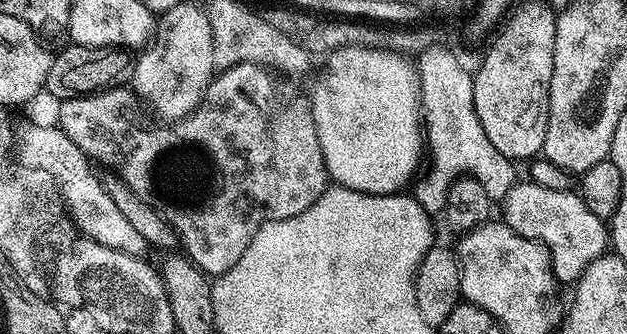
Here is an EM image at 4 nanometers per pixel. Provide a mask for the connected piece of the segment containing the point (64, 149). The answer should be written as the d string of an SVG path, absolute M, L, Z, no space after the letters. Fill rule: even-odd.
M56 125L33 126L25 135L19 138L19 150L32 165L48 167L51 175L55 176L59 189L63 193L66 207L73 212L73 222L85 233L84 237L91 242L98 242L101 246L115 248L119 252L127 252L138 256L144 255L147 243L131 223L119 213L115 200L107 196L105 185L100 177L96 178L89 167L86 151L76 146L67 135Z

